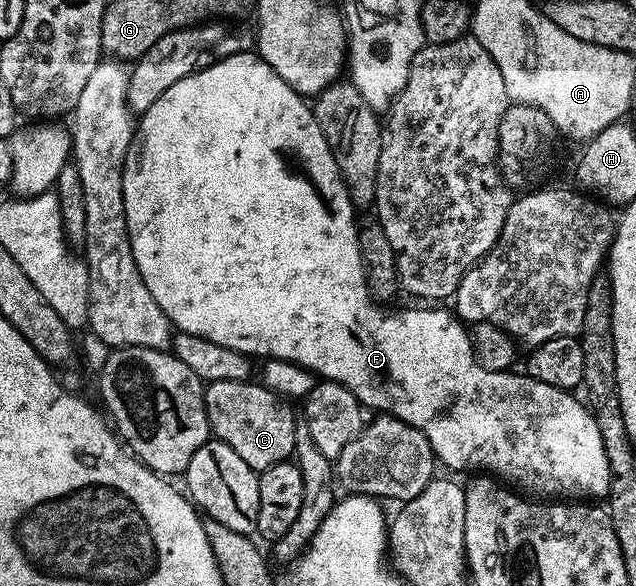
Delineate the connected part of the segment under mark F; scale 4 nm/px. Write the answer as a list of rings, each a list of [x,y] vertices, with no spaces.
[[[244,51],[198,69],[196,73],[173,83],[173,87],[169,87],[169,91],[165,91],[165,95],[161,95],[161,99],[157,99],[157,103],[153,103],[153,107],[146,109],[138,118],[123,168],[125,219],[137,271],[141,271],[141,279],[145,279],[149,295],[157,299],[172,326],[178,332],[201,335],[201,339],[209,339],[209,343],[221,343],[221,347],[246,353],[252,359],[261,357],[289,361],[308,369],[319,379],[341,383],[353,391],[364,410],[375,409],[376,414],[387,414],[421,430],[442,468],[444,465],[447,469],[486,471],[535,499],[606,498],[611,491],[611,468],[609,457],[605,455],[605,441],[601,439],[597,419],[580,398],[580,402],[575,398],[574,392],[549,387],[549,383],[541,383],[522,372],[502,373],[481,367],[473,355],[468,326],[450,308],[427,307],[431,309],[420,311],[415,329],[395,329],[399,325],[398,319],[386,313],[383,310],[386,308],[369,291],[359,250],[357,210],[351,204],[351,196],[341,179],[337,159],[333,159],[333,151],[329,143],[325,143],[325,135],[321,135],[312,106],[303,101],[306,100],[301,94],[289,87],[289,83],[285,83],[285,79],[281,79],[281,75],[277,75],[277,71],[273,71],[273,67],[269,67],[262,57]]]

